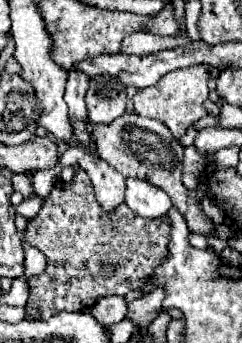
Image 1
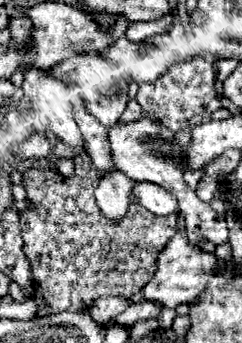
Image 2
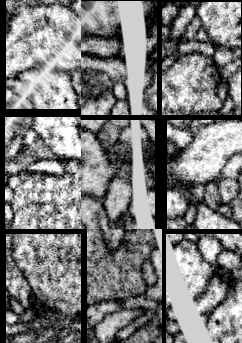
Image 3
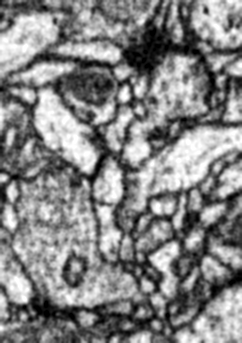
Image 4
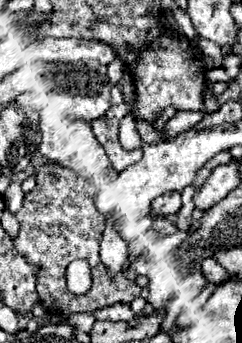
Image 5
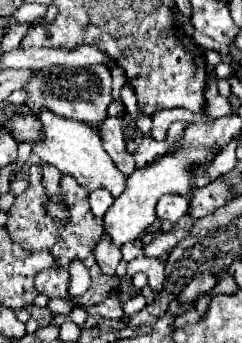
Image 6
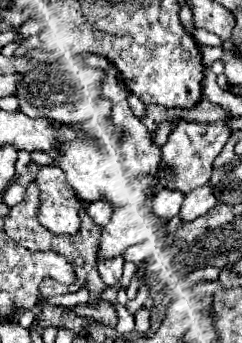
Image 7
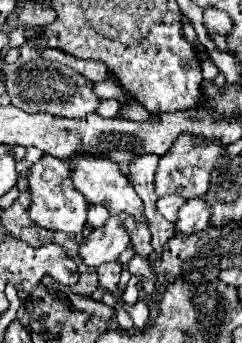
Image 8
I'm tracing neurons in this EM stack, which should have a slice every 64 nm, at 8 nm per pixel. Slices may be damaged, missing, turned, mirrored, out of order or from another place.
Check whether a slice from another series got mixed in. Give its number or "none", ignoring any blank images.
none

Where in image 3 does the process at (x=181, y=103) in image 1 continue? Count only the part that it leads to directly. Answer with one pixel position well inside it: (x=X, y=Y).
(x=190, y=86)

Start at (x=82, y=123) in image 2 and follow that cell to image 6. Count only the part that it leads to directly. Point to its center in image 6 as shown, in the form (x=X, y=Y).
(x=101, y=202)

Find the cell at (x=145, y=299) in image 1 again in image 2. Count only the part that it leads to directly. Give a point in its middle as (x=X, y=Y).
(x=145, y=311)

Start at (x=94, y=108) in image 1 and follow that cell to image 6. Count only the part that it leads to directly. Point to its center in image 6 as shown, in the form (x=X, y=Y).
(x=84, y=93)

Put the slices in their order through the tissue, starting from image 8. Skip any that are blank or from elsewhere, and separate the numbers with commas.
8, 7, 6, 5, 4, 3, 2, 1

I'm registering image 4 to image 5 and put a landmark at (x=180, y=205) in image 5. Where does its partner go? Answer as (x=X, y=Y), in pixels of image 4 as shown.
(x=183, y=209)

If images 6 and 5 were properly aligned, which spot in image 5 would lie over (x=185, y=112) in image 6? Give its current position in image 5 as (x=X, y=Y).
(x=182, y=108)

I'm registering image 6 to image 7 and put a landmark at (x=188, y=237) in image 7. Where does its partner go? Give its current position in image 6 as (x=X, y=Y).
(x=190, y=241)

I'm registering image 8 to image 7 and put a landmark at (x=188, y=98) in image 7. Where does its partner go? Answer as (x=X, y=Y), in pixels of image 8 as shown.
(x=190, y=102)

